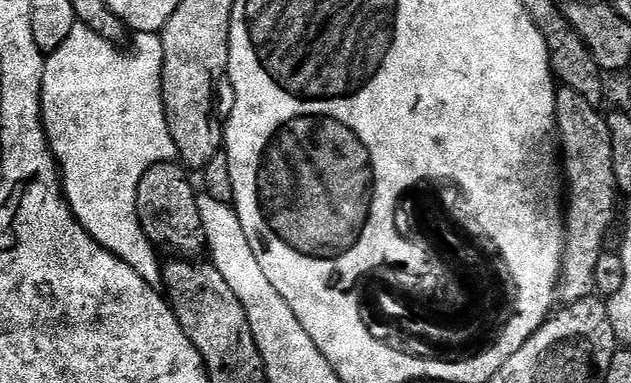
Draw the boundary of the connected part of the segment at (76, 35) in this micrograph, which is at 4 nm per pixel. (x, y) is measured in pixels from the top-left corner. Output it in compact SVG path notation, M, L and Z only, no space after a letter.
M77 23L66 43L62 43L58 51L47 54L40 92L40 115L48 146L56 159L64 199L76 222L103 249L132 267L148 285L156 287L162 281L162 261L140 226L136 207L138 183L142 183L142 175L146 175L150 167L175 162L177 155L164 110L164 44L160 33L138 33L134 40L132 49L120 49L124 47L102 39L102 35L94 35L90 27Z

